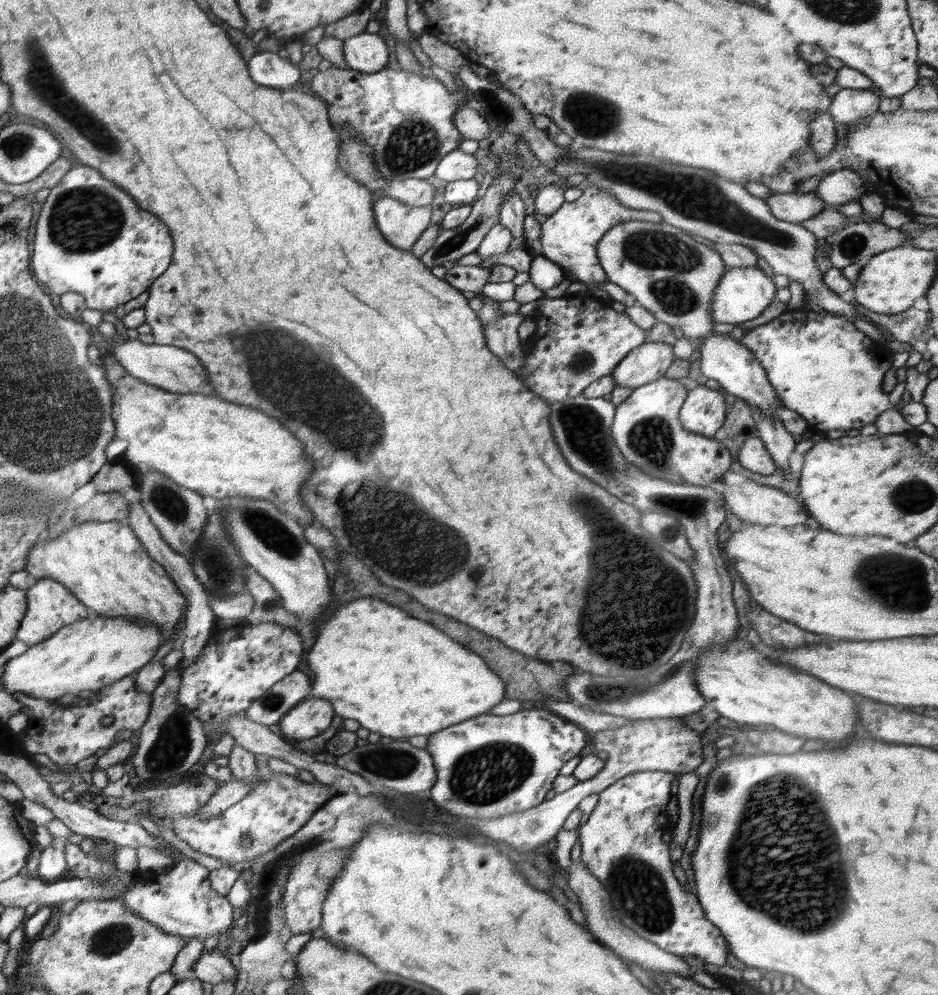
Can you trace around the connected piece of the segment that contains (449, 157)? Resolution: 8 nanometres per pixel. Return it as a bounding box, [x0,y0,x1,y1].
[434,148,479,184]

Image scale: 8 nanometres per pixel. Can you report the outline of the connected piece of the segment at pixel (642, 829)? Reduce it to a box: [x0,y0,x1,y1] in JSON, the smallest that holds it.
[578,770,728,968]

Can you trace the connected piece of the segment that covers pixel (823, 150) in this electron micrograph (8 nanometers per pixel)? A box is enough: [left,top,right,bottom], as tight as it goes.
[810,109,838,159]

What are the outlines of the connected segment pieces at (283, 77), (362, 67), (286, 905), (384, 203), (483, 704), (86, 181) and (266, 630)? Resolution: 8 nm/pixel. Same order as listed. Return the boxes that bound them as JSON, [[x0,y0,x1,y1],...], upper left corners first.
[[247,51,300,89],[343,33,389,73],[282,848,351,935],[372,197,431,251],[308,598,506,736],[32,164,174,312],[176,621,304,728]]

